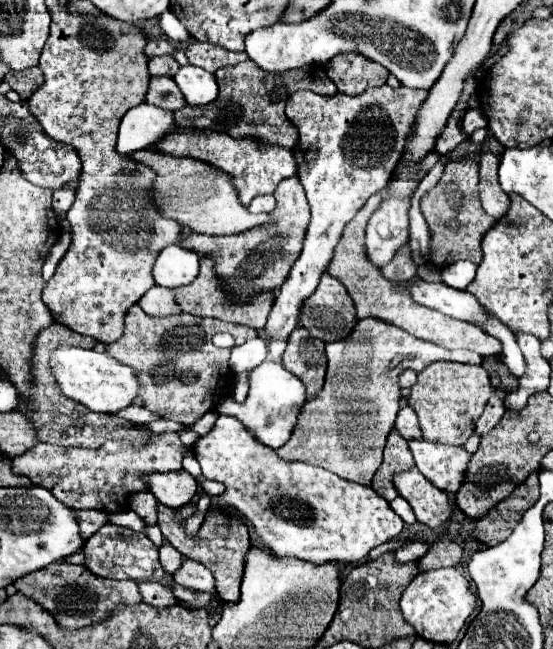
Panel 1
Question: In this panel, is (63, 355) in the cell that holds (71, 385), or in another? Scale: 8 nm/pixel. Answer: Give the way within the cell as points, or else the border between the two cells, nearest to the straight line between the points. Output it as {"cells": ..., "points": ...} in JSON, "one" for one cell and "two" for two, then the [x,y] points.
{"cells":"one","points":[[66,372]]}

